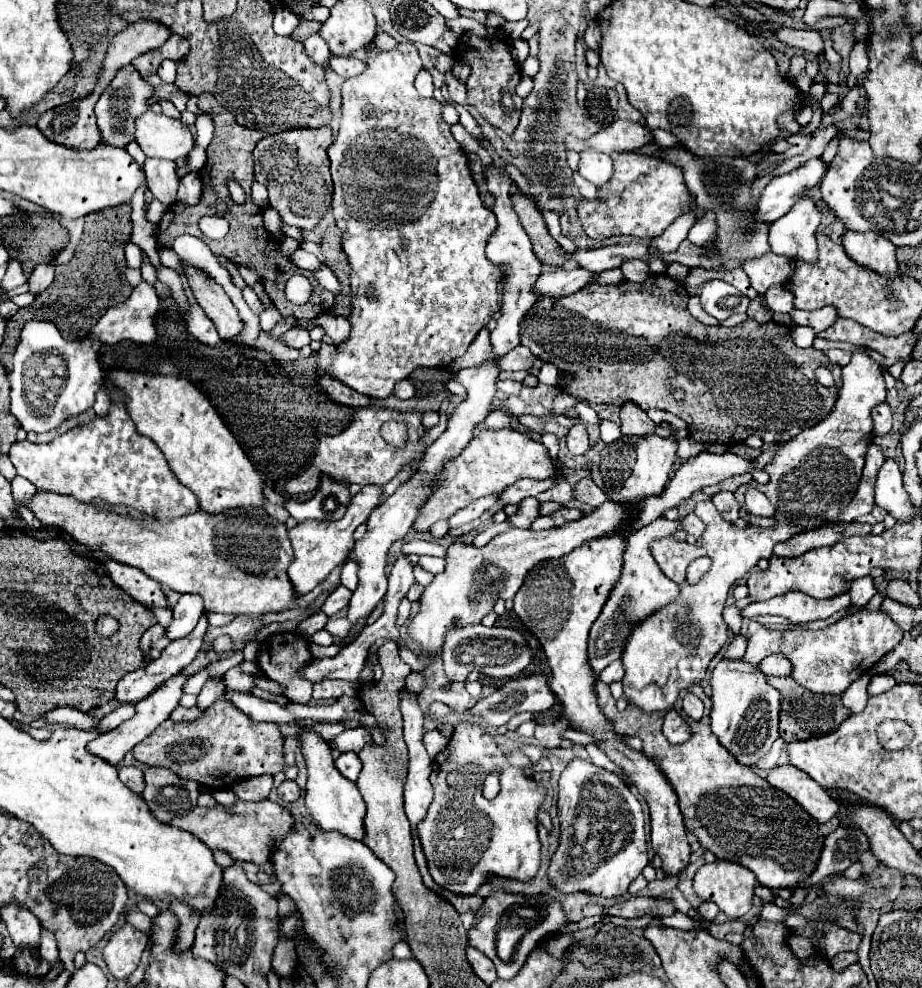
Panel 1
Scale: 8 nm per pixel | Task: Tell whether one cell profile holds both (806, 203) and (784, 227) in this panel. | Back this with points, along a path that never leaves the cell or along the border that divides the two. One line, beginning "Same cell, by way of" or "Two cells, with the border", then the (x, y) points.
Same cell, by way of (796, 216)

